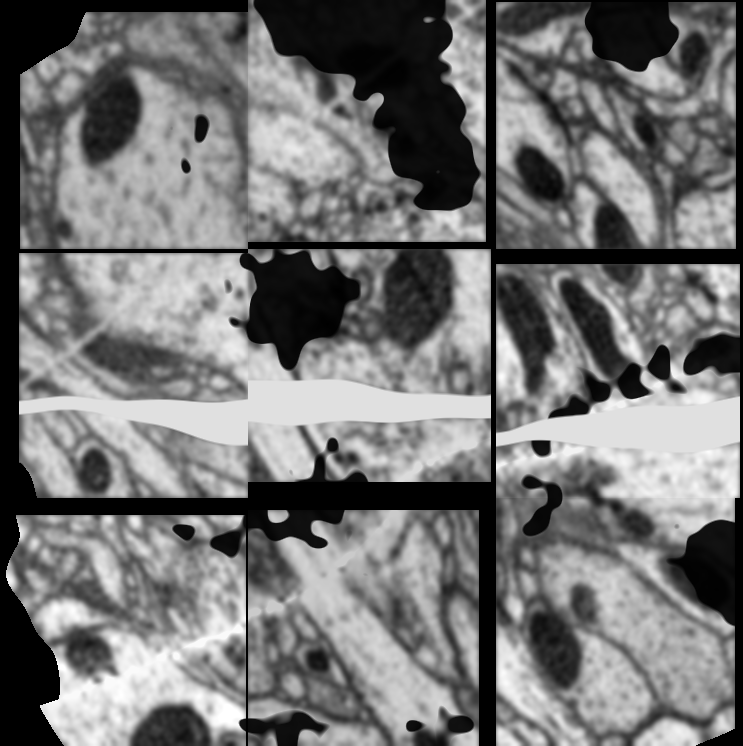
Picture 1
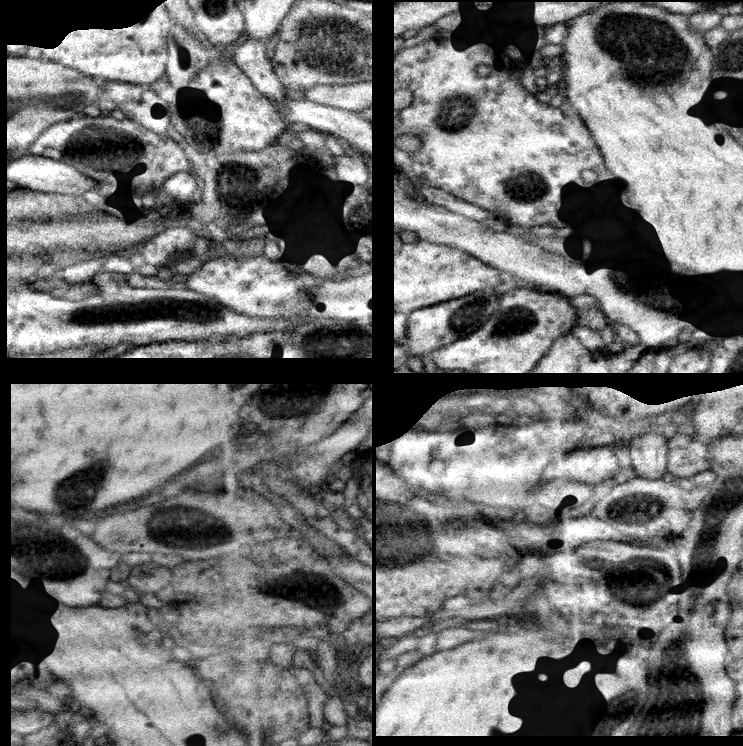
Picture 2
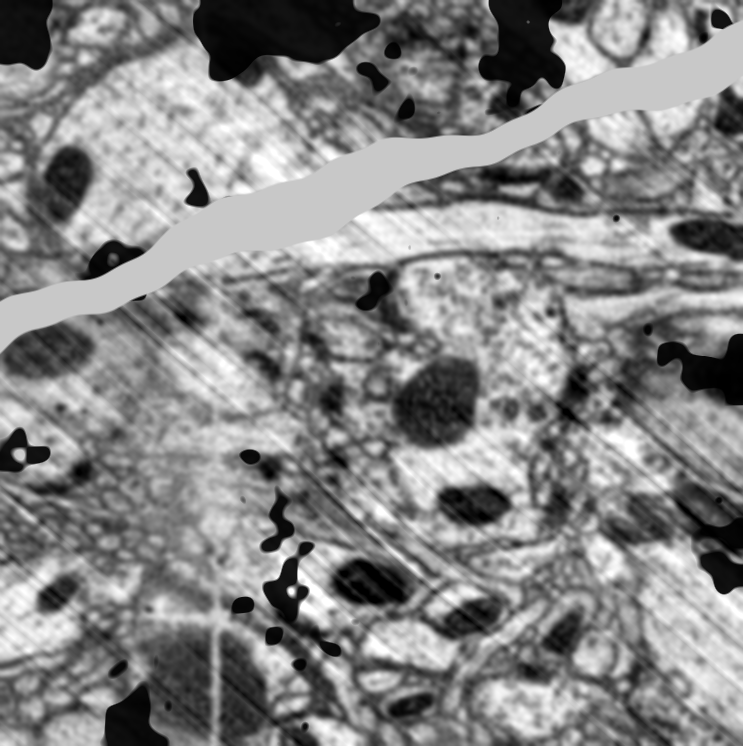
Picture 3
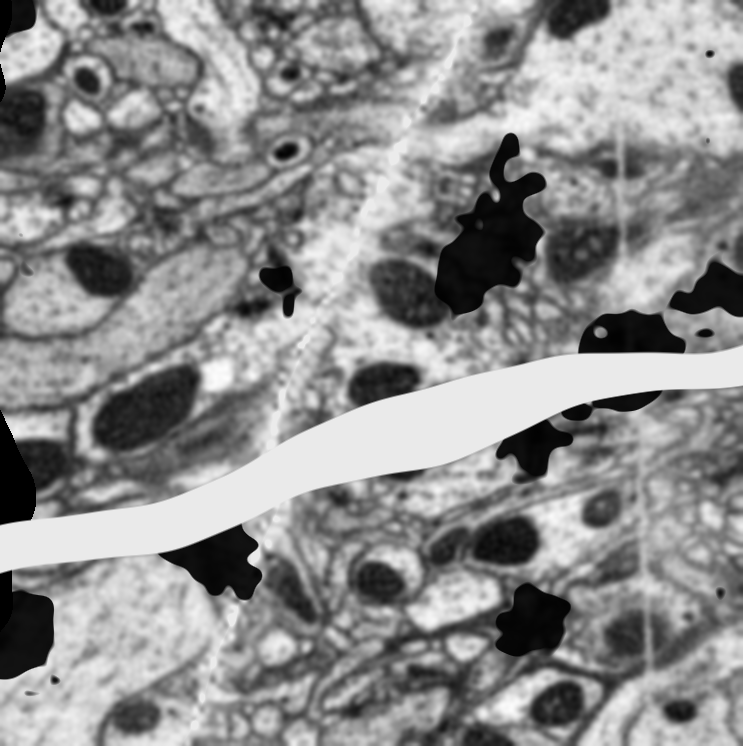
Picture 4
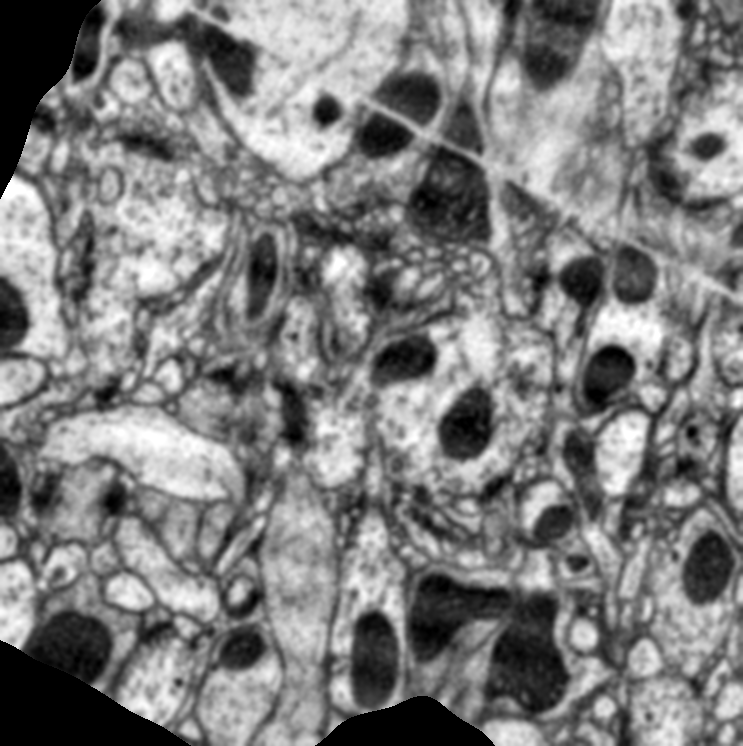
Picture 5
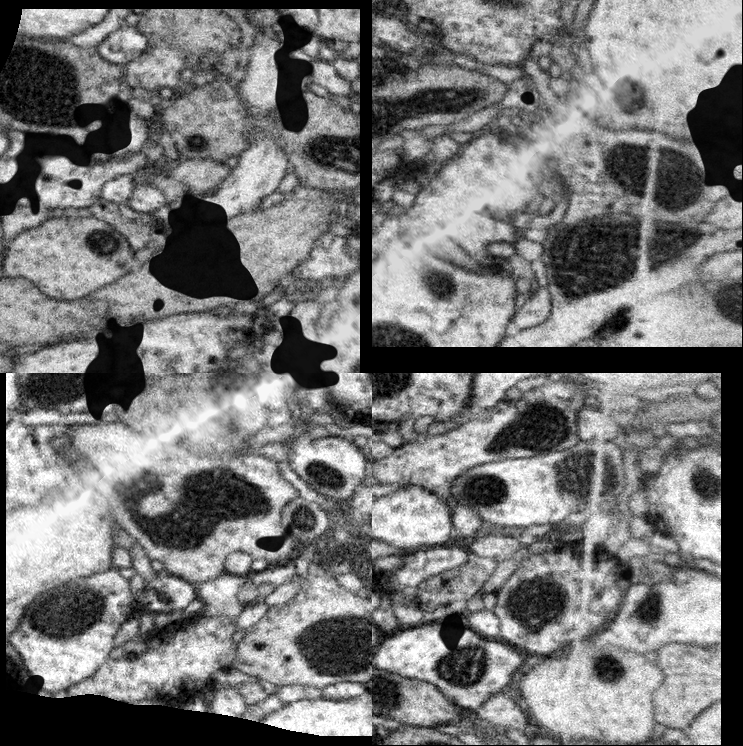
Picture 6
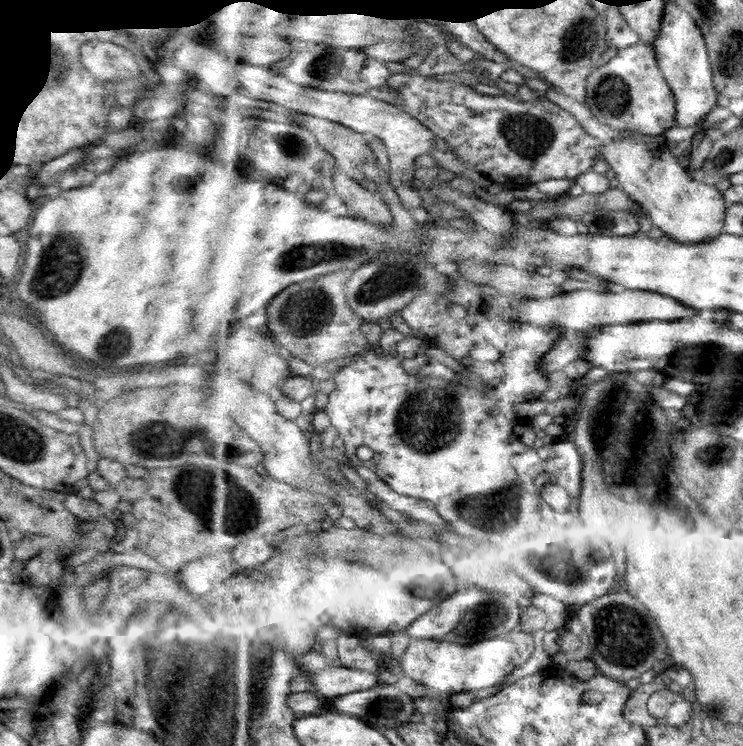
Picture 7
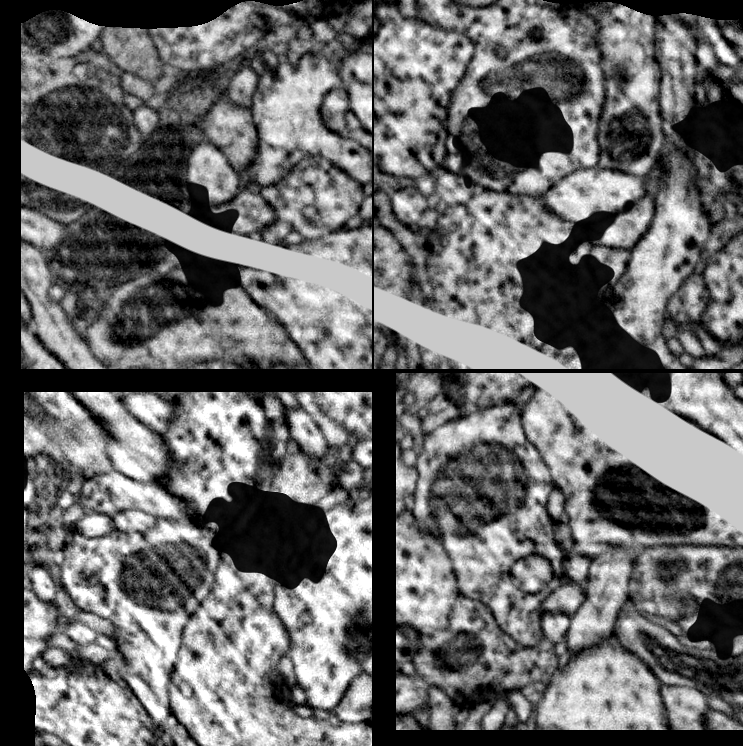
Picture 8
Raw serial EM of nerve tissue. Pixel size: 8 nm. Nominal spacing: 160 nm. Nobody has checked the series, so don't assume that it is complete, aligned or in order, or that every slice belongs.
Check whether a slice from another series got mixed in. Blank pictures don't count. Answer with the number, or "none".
8

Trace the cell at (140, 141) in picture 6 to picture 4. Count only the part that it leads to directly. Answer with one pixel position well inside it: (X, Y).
(80, 121)

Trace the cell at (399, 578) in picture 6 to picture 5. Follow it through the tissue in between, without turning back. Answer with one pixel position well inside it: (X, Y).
(668, 423)

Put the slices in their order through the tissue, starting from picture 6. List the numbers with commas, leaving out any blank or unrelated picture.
6, 5, 4, 3, 1, 7, 2

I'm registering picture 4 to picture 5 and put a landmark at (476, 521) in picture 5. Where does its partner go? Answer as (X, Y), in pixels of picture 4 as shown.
(326, 499)

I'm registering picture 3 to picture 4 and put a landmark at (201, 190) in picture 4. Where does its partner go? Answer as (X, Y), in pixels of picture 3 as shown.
(648, 294)

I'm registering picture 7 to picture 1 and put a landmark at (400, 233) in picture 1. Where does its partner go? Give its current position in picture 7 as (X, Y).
(372, 432)

